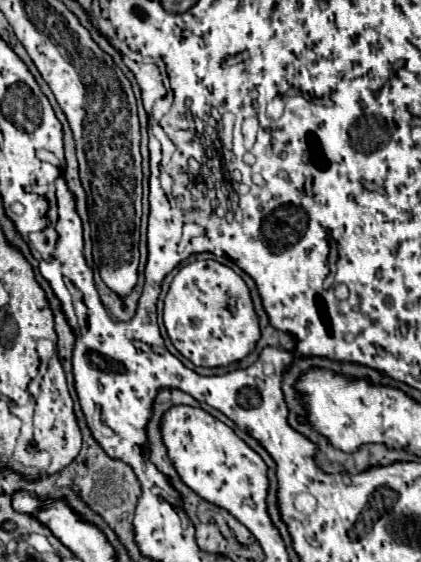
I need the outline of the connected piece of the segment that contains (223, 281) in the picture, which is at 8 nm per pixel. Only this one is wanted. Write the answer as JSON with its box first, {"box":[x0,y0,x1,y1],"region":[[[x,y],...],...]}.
{"box":[164,260,260,368],"region":[[[196,260],[180,268],[164,298],[164,326],[174,348],[194,366],[204,368],[240,362],[260,340],[260,324],[246,282],[216,260]]]}

